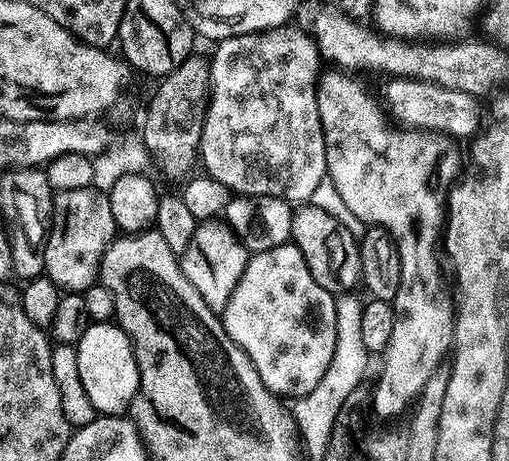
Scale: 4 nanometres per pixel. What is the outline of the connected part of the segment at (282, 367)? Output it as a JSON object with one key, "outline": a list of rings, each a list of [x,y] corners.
{"outline":[[[287,241],[269,250],[255,251],[249,257],[230,300],[224,305],[222,321],[230,340],[246,352],[258,376],[262,376],[262,384],[266,384],[271,394],[284,400],[295,400],[314,392],[318,380],[322,380],[326,368],[330,368],[336,343],[336,304],[337,299],[310,276],[302,252]]]}

